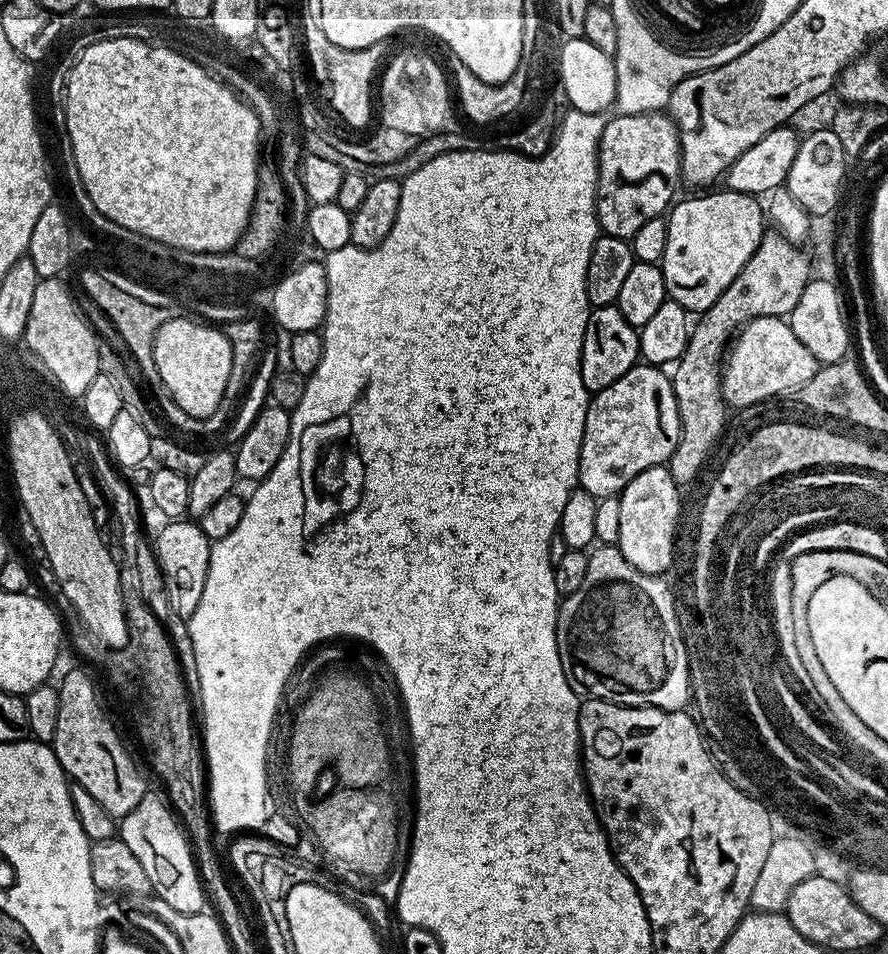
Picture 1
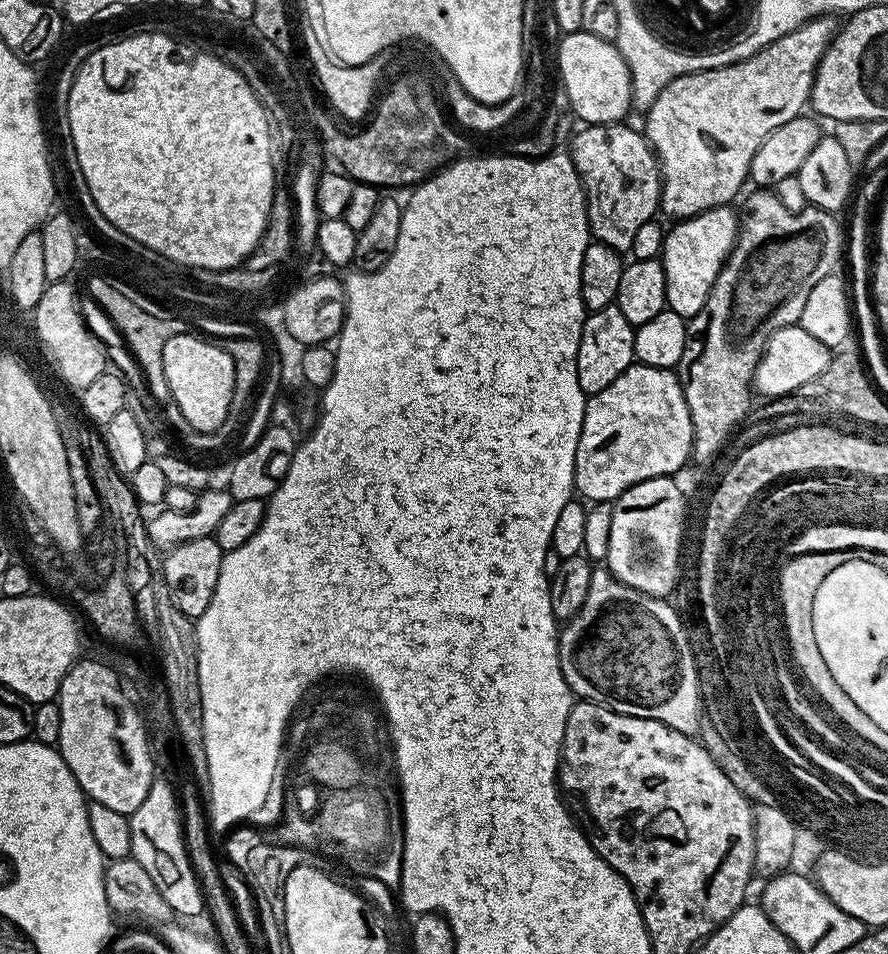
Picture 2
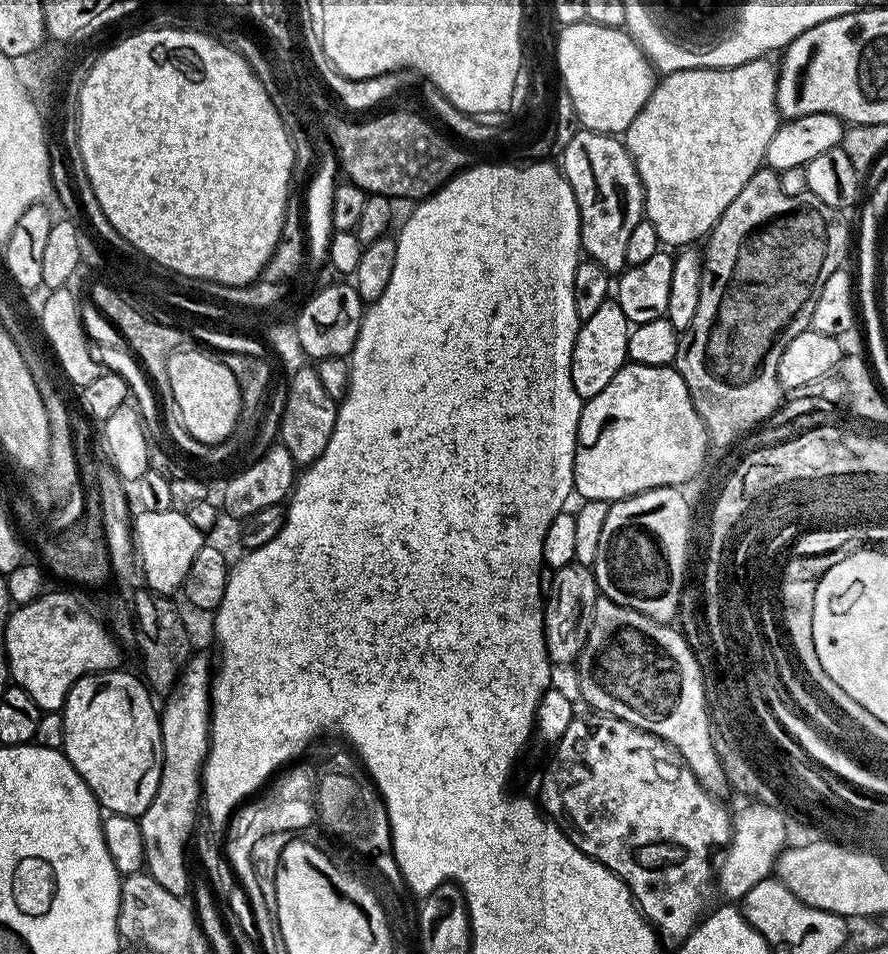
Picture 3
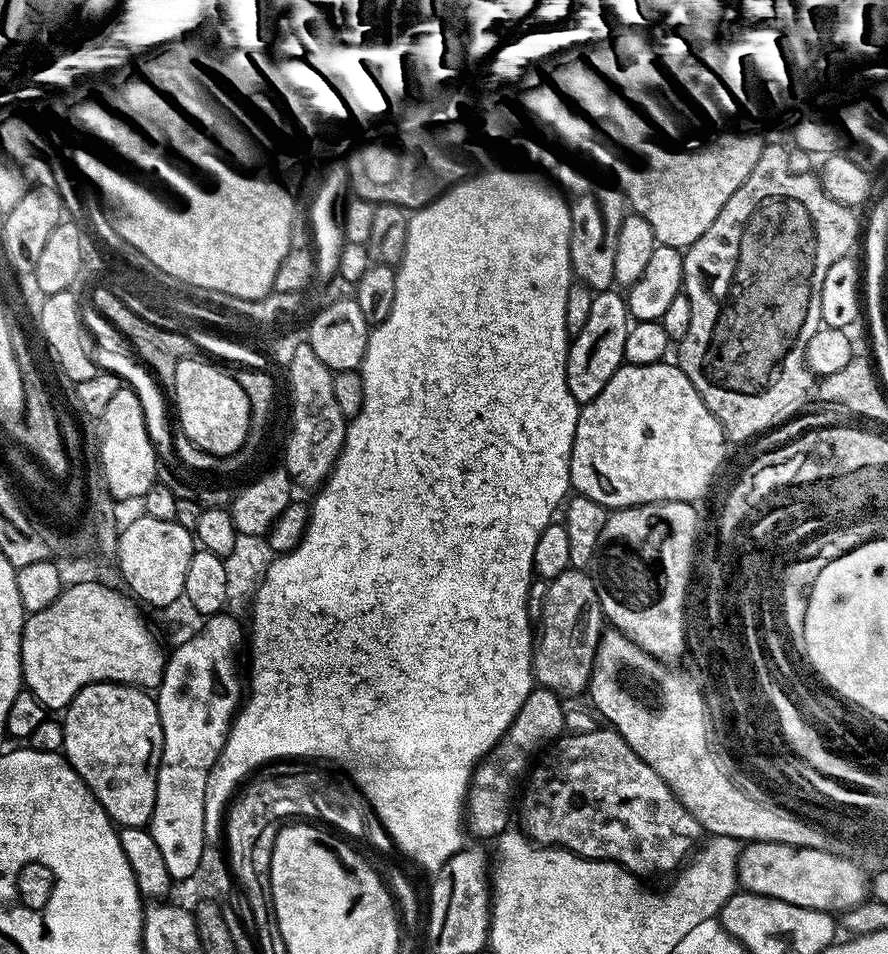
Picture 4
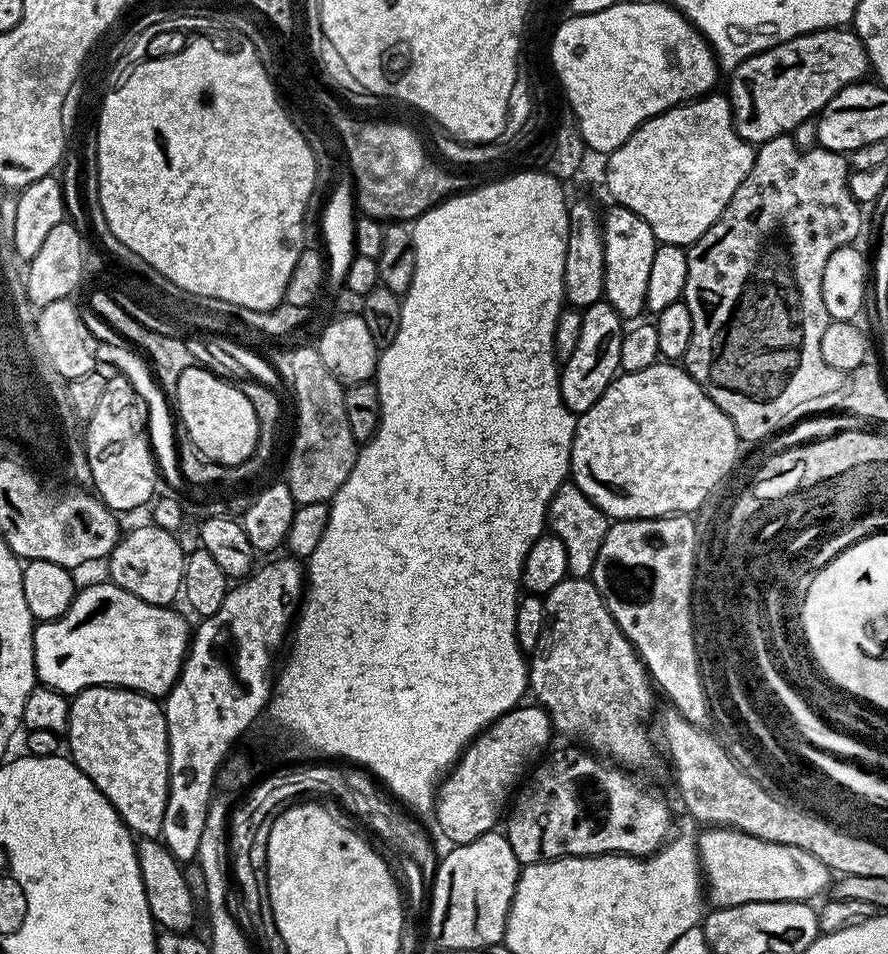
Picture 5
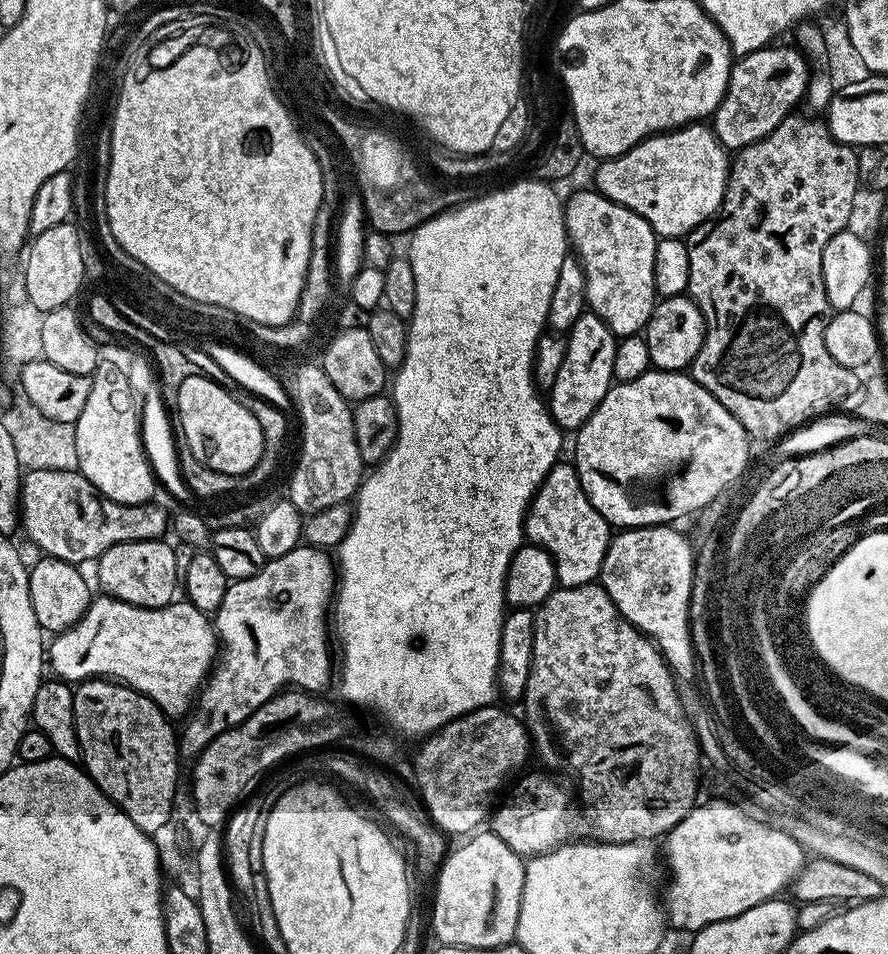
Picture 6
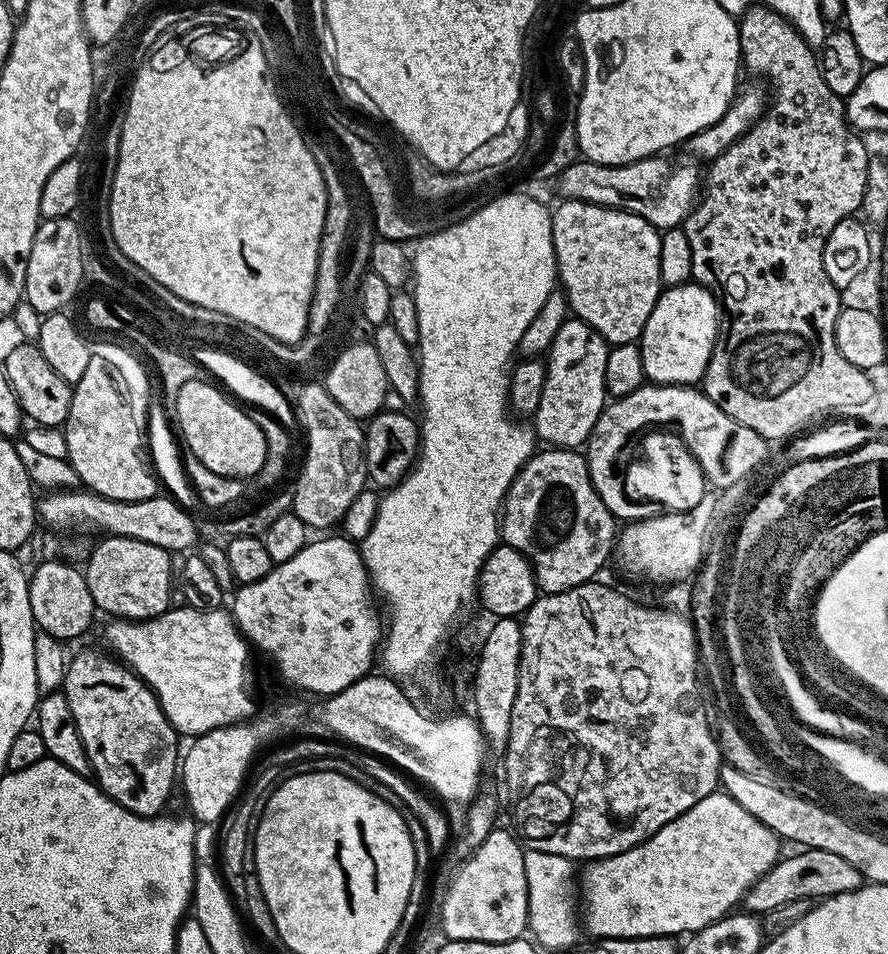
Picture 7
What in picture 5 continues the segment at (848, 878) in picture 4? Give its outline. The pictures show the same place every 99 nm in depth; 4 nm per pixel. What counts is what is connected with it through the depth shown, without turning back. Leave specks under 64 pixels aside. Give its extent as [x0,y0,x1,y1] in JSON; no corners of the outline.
[698,826,830,908]

